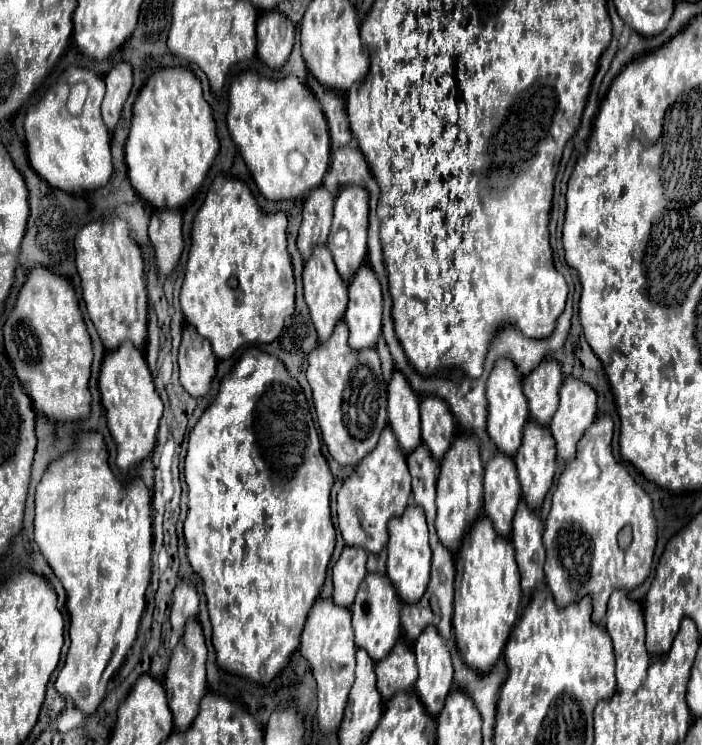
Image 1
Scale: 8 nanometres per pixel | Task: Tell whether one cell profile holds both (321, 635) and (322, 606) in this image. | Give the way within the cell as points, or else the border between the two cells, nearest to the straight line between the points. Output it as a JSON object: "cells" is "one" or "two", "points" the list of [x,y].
{"cells":"one","points":[[316,620]]}

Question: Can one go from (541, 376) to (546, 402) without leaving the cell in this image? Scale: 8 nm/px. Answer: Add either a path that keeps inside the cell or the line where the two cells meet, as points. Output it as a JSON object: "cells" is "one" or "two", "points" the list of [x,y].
{"cells":"one","points":[[538,393]]}

